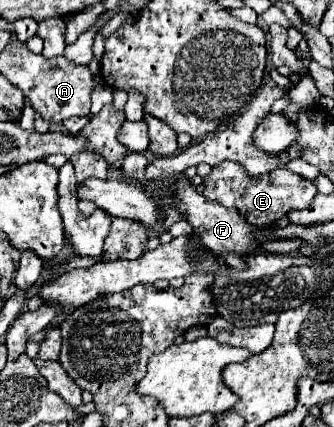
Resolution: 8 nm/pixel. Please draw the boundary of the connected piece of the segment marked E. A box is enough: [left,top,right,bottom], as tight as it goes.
[203,161,317,227]

